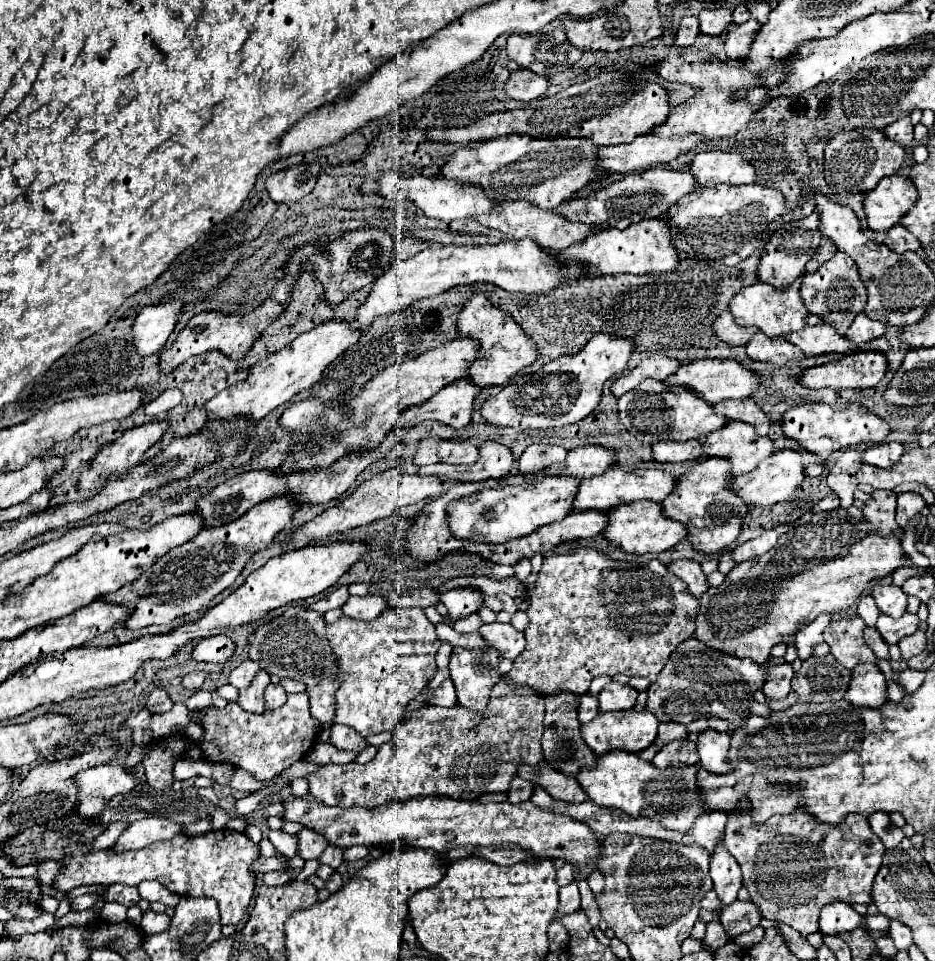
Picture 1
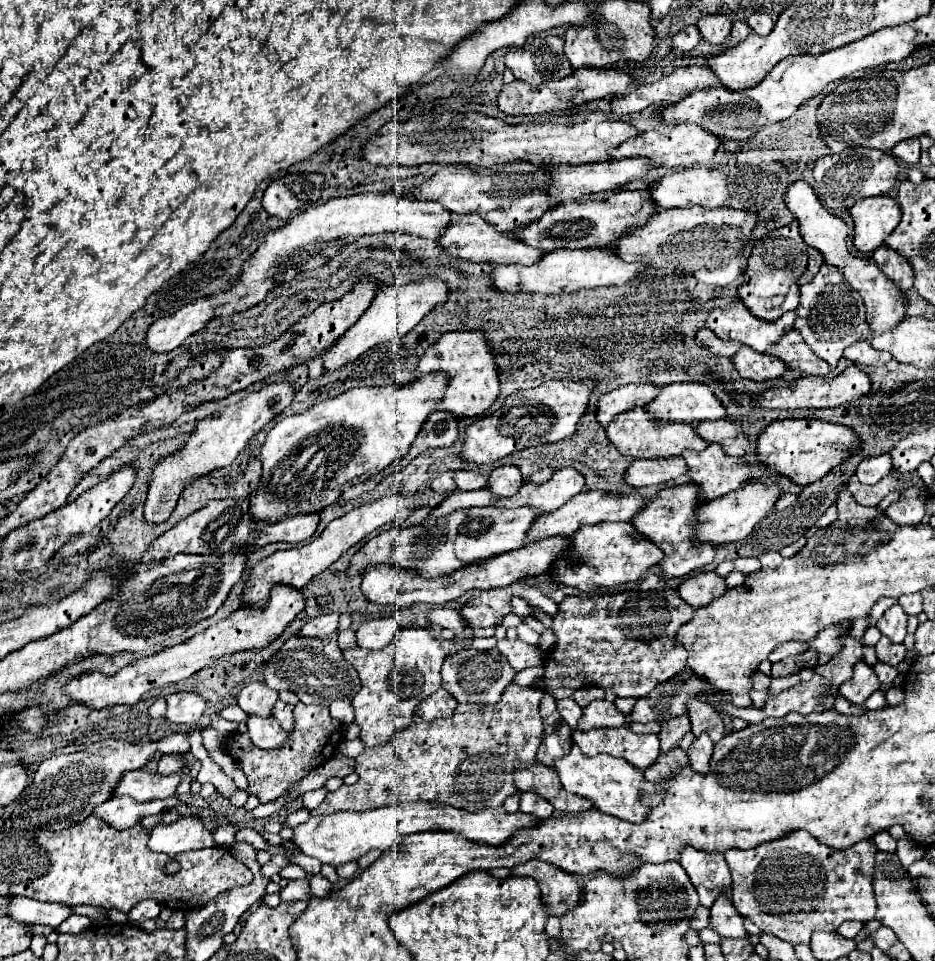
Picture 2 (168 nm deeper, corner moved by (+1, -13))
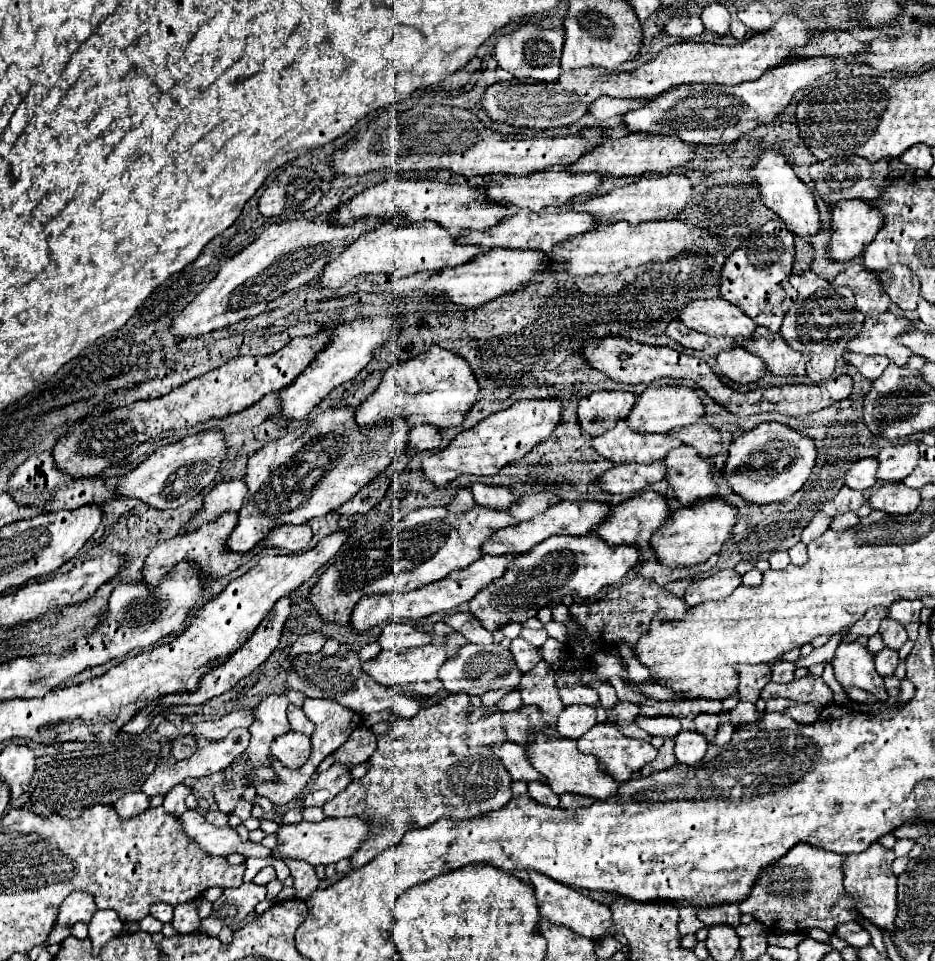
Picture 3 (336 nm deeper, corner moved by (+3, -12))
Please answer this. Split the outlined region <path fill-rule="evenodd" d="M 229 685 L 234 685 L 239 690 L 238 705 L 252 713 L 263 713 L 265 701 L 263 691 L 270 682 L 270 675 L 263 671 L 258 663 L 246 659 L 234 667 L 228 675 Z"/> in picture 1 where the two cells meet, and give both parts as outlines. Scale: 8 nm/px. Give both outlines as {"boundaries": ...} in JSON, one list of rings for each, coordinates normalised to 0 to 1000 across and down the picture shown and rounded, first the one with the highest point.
{"boundaries":[[[[263,686],[259,688],[253,694],[250,694],[244,702],[245,713],[250,713],[253,717],[263,716],[267,713],[268,708],[272,708],[274,700],[278,697],[276,690]]],[[[278,695],[272,708],[268,708],[267,713],[256,717],[255,734],[259,738],[270,742],[281,742],[283,739],[281,719],[284,718],[284,714],[289,711],[289,702]]]]}

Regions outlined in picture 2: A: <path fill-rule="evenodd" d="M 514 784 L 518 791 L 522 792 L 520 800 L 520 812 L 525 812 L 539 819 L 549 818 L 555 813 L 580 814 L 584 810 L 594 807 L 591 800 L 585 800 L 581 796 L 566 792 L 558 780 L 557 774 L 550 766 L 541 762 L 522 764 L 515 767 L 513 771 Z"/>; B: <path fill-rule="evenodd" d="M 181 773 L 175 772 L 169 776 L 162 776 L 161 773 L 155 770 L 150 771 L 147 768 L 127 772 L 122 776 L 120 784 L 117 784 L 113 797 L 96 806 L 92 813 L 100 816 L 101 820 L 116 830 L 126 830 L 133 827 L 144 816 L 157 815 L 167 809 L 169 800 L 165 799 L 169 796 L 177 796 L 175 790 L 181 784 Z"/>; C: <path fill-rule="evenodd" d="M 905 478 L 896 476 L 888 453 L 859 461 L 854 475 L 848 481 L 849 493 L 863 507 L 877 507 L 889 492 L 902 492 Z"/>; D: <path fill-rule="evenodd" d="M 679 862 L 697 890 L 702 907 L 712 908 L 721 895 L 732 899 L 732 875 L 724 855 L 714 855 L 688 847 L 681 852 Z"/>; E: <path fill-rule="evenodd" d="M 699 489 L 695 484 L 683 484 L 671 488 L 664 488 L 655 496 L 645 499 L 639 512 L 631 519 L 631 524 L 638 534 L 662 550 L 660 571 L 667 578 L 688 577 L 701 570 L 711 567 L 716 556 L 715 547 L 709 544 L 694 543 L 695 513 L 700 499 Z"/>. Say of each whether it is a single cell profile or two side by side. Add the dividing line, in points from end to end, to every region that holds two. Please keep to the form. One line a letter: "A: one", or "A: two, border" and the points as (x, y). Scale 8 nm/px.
A: two, border (522, 792), (533, 791), (541, 795), (551, 804), (555, 812)
B: two, border (113, 797), (128, 795), (141, 801), (158, 798), (164, 800)
C: two, border (893, 473), (884, 475), (871, 484), (860, 483), (853, 475)
D: one
E: one

